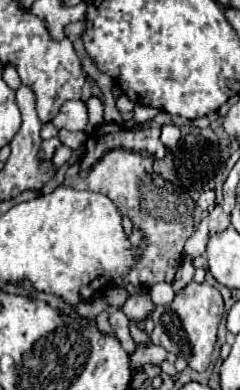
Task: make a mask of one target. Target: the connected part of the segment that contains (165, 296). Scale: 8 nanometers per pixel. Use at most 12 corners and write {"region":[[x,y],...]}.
{"region":[[169,283],[149,289],[155,305],[169,305],[175,291]]}

